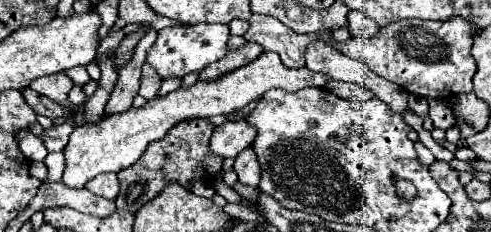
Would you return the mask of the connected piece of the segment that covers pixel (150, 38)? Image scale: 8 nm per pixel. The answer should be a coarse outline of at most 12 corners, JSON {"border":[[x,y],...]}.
{"border":[[151,29],[135,49],[133,59],[119,71],[105,107],[107,115],[131,109],[141,85],[145,53],[155,43]]}

